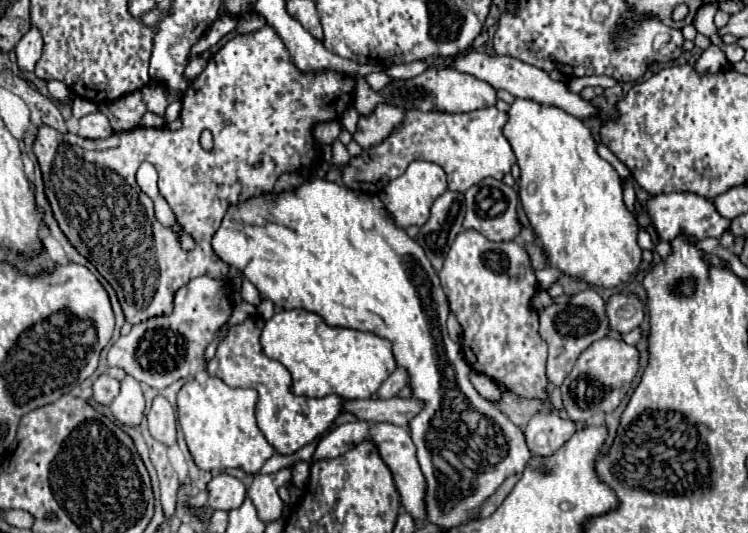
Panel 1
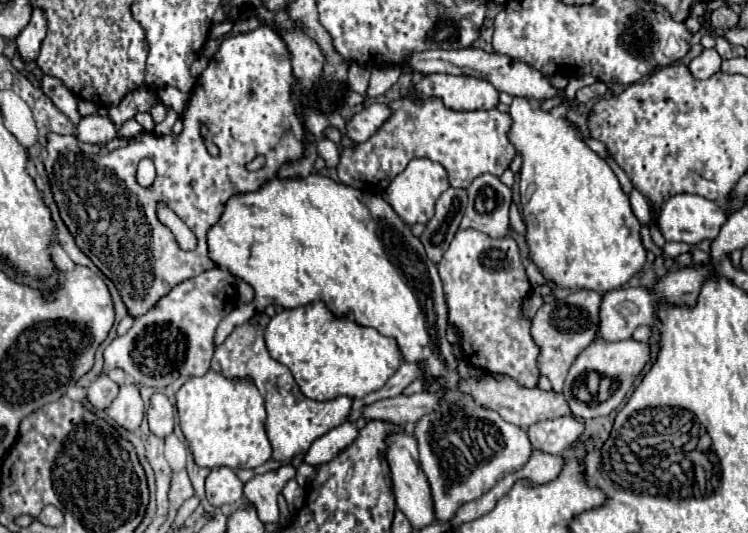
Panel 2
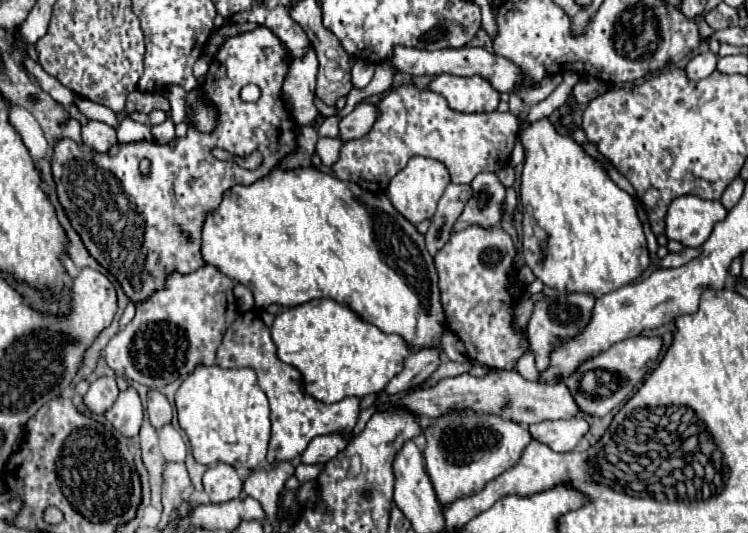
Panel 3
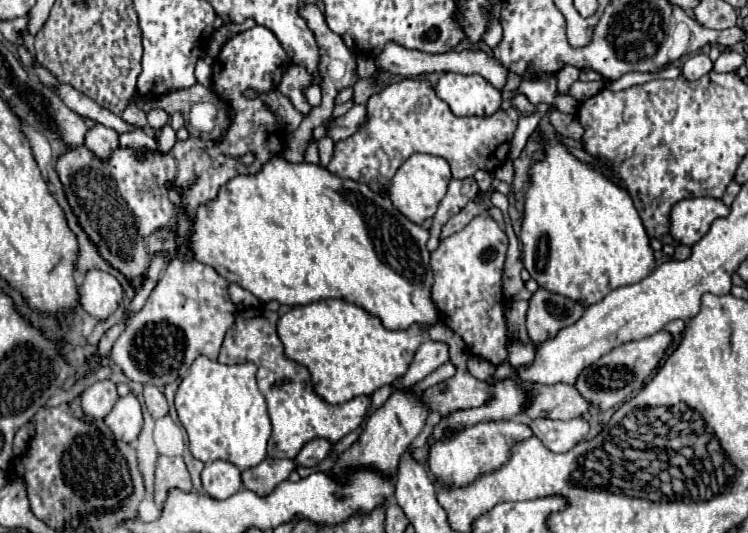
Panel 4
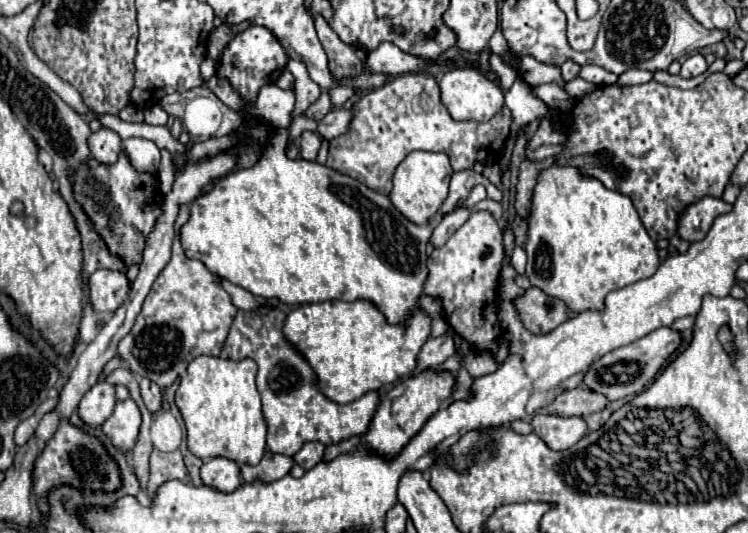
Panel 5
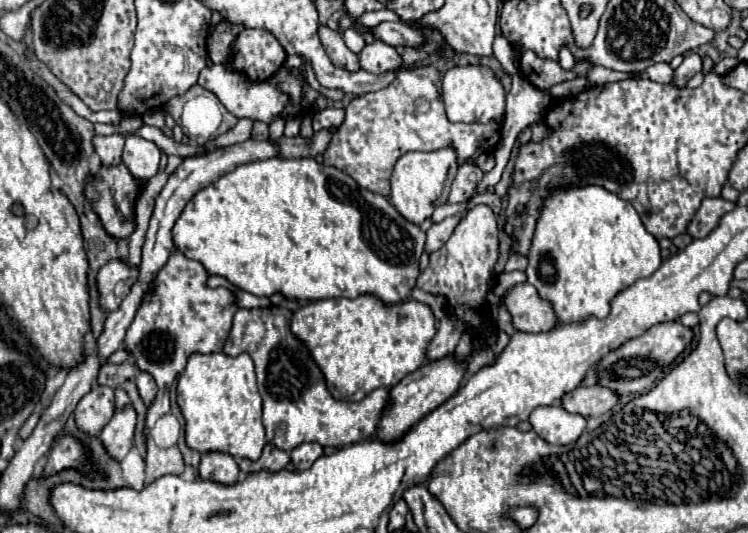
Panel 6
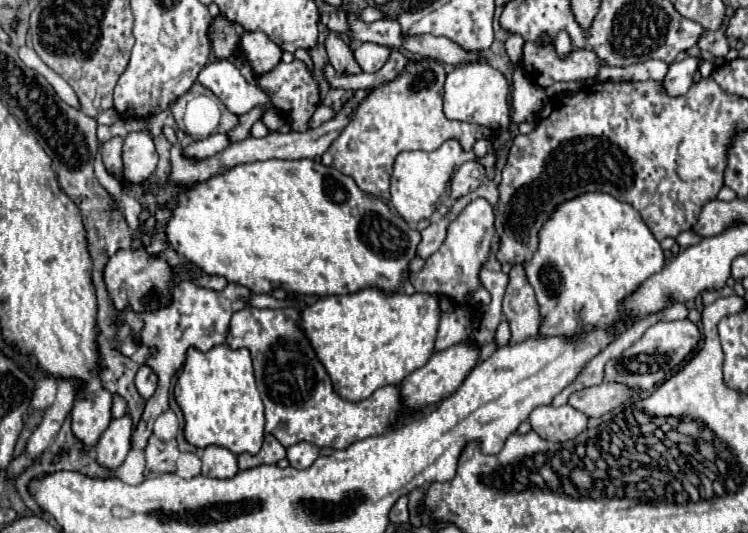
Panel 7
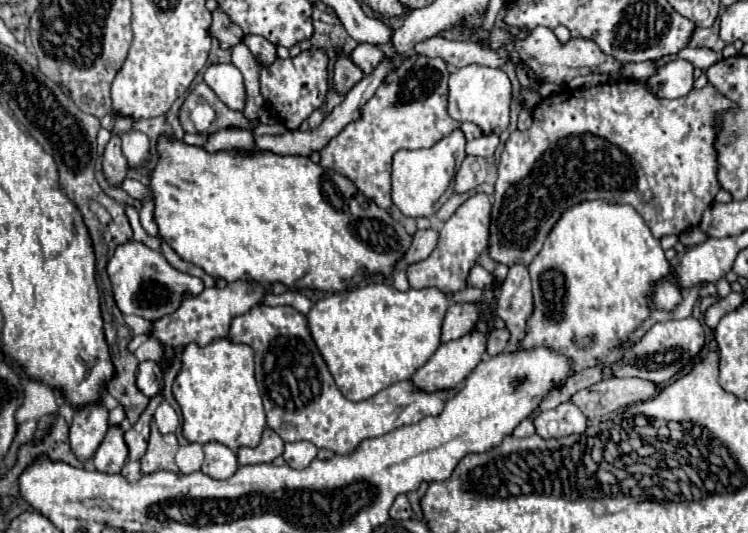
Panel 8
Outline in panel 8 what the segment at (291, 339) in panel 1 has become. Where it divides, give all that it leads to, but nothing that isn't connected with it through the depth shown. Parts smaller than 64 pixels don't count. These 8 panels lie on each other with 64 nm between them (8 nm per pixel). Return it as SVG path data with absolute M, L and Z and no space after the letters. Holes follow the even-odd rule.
M372 282L342 294L318 300L310 312L308 328L344 398L366 400L394 382L408 380L440 346L440 326L446 308L456 302L480 304L482 290L468 288L452 298L436 288L400 292L386 282Z

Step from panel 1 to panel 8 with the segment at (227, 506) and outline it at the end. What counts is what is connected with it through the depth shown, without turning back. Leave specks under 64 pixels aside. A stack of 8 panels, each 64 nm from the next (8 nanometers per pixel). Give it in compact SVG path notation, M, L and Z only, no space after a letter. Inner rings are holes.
M218 442L204 444L204 456L206 458L204 458L204 464L202 464L202 472L212 476L212 478L224 480L238 470L236 454L224 444L218 444Z

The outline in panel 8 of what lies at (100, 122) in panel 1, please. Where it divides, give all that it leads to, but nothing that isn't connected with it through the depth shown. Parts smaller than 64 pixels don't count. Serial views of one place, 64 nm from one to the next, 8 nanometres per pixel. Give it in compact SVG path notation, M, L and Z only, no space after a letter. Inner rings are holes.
M112 136L112 140L106 144L104 150L104 158L102 158L102 168L104 168L104 176L110 184L122 184L122 180L126 178L126 158L122 156L120 150L120 136Z

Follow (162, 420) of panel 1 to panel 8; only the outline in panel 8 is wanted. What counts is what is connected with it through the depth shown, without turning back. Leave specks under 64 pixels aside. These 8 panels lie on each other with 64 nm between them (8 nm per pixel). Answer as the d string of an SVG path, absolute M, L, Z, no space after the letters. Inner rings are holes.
M142 362L138 366L138 376L136 376L138 390L144 396L152 398L160 390L160 384L162 384L162 368L160 368L160 364L156 364L156 362Z

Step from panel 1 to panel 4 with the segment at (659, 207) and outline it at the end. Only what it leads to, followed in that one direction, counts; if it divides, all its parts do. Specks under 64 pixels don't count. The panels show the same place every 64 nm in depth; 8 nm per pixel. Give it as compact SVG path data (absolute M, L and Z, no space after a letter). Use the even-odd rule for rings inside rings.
M686 198L674 204L670 212L670 234L686 246L702 240L716 218L728 216L730 208L716 198Z

